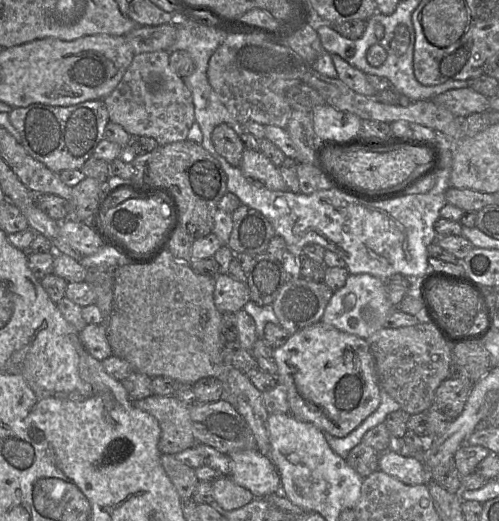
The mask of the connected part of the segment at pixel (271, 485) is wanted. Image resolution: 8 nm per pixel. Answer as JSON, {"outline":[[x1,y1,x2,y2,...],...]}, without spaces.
{"outline":[[256,450,226,454,230,458,229,476,237,485,248,489,255,498,266,498,281,492,279,473,269,456]]}

